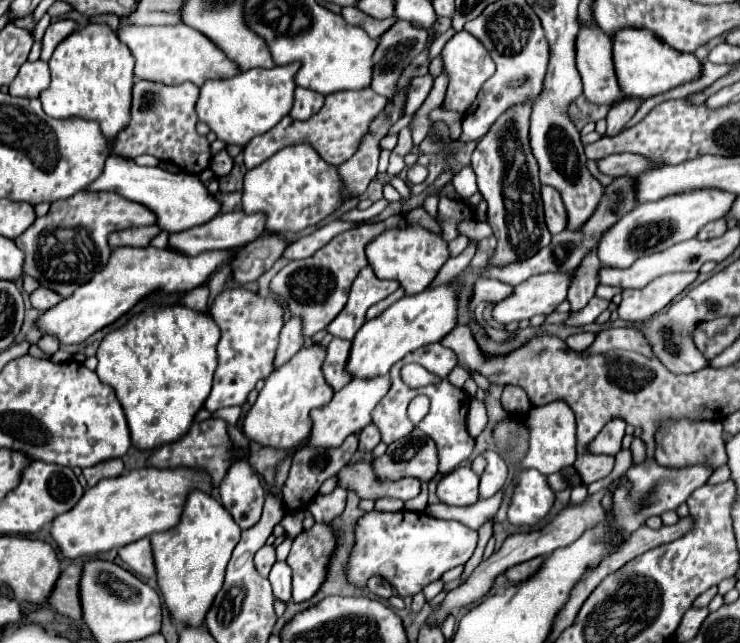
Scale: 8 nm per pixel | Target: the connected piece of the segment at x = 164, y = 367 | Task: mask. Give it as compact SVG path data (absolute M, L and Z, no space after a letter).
M151 304L101 340L97 350L99 364L95 372L101 382L115 388L131 430L133 444L137 444L141 450L149 450L167 444L169 440L177 440L187 432L193 416L211 392L213 372L217 368L217 342L219 326L215 324L213 316L209 312L199 312L181 304Z

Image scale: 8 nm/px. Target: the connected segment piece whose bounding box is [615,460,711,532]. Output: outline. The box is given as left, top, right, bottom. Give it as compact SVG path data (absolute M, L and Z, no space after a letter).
M645 460L641 464L631 466L627 470L627 476L629 476L633 488L631 488L631 492L625 488L615 490L615 510L619 516L619 524L623 524L623 528L633 532L639 526L643 526L649 516L655 516L655 514L659 516L659 514L663 514L667 510L675 510L683 502L687 502L687 498L693 494L693 490L697 490L699 486L703 486L707 482L711 472L707 472L707 468L703 468L701 464L699 464L699 468L681 468L679 472L675 472L675 468L663 468L655 460Z

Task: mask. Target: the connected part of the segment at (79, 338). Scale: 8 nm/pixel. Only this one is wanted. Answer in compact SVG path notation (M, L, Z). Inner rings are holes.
M153 246L145 248L115 248L107 266L97 272L87 284L81 284L69 298L61 300L53 308L45 310L37 320L35 326L41 334L55 336L59 344L81 344L97 330L113 324L121 314L129 312L141 298L145 298L153 290L165 292L183 292L201 286L209 274L229 262L233 258L233 250L221 252L201 252L199 256L185 256L173 252L169 248L157 250Z

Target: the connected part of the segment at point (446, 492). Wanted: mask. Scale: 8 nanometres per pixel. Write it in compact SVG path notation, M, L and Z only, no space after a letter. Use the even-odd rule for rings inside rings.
M459 466L437 484L437 496L451 506L469 506L479 500L479 476L469 466Z

